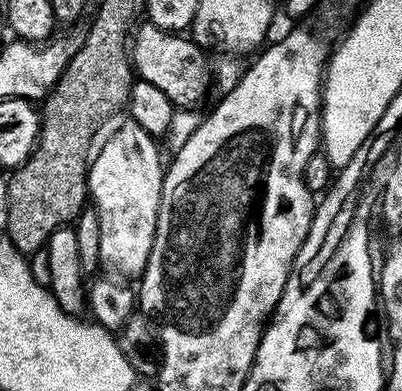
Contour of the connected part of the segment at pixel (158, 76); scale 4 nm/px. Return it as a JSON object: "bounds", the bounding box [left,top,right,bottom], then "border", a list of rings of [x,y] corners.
{"bounds":[130,22,214,110],"border":[[[150,22],[141,23],[130,36],[130,55],[135,75],[141,80],[158,86],[158,90],[162,90],[162,94],[166,94],[166,98],[170,98],[173,106],[180,110],[195,109],[197,107],[195,104],[203,102],[208,87],[214,84],[213,77],[210,75],[210,64],[208,68],[208,60],[204,57],[204,52],[205,49],[187,35],[164,32]]]}

